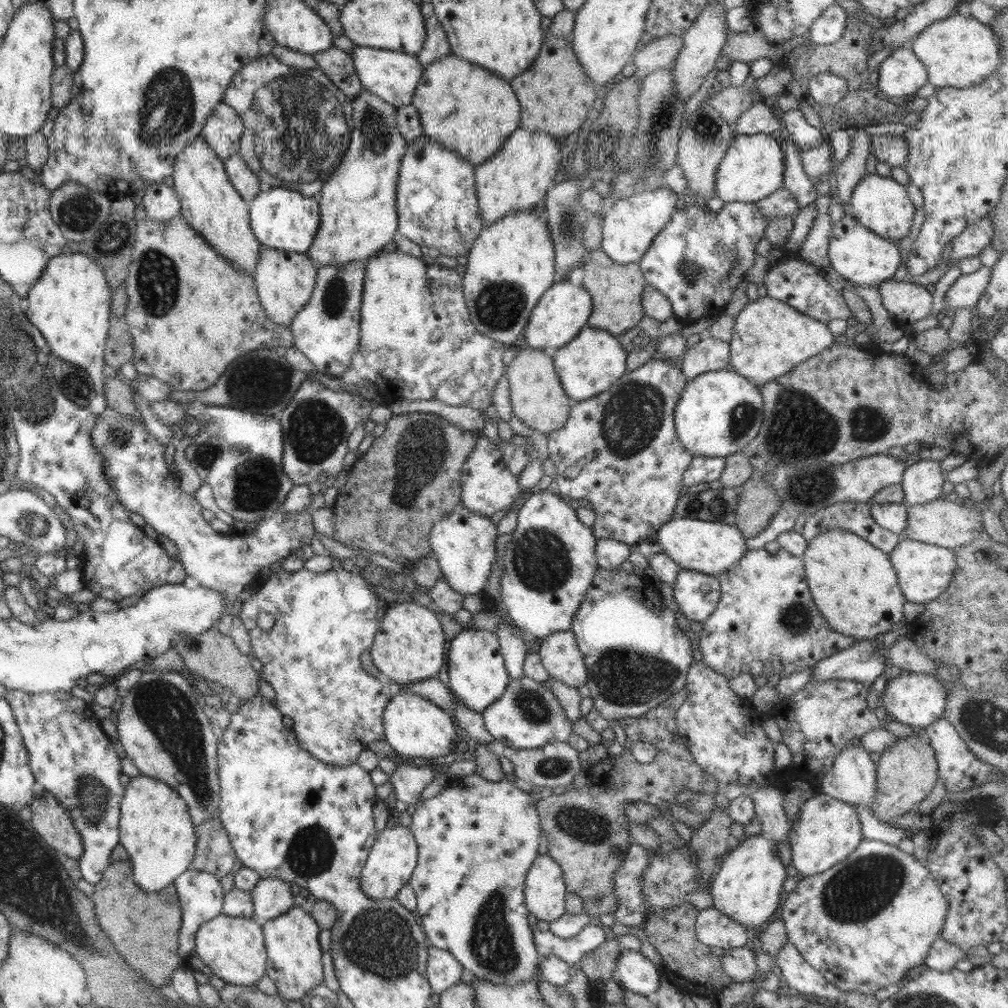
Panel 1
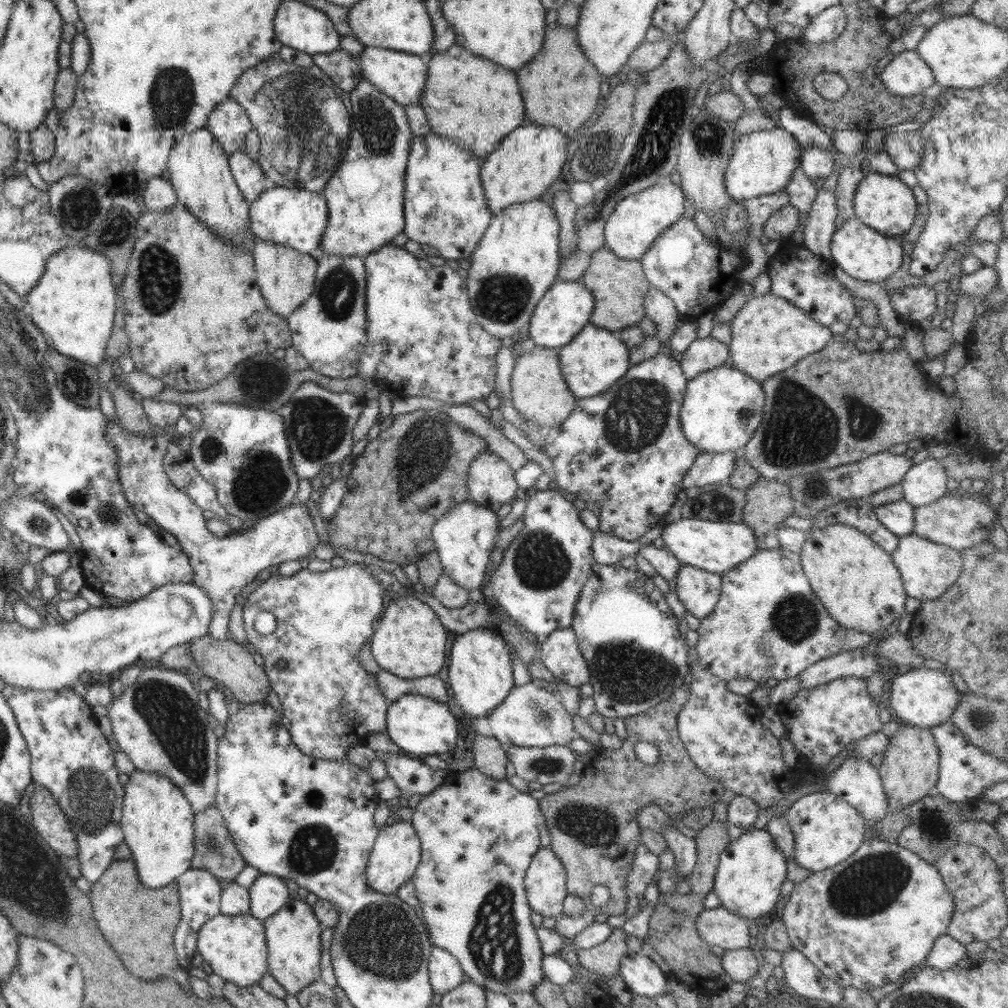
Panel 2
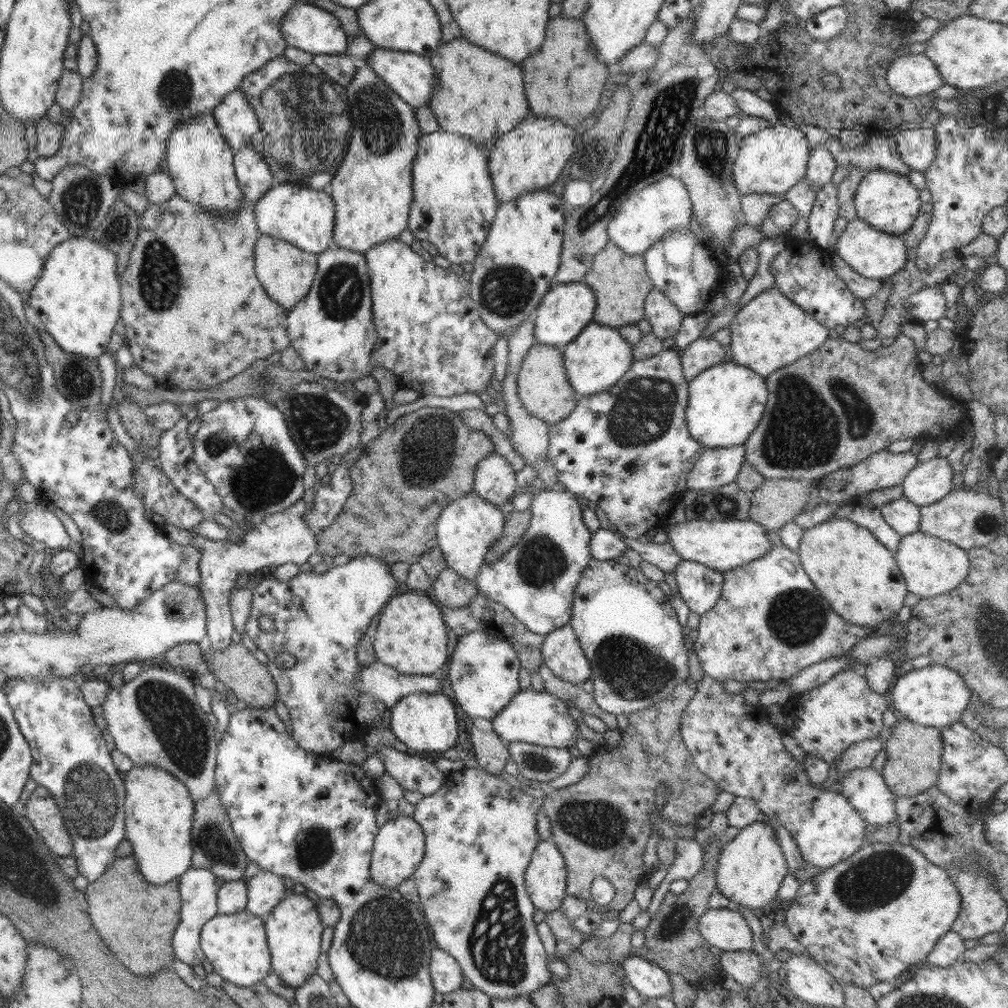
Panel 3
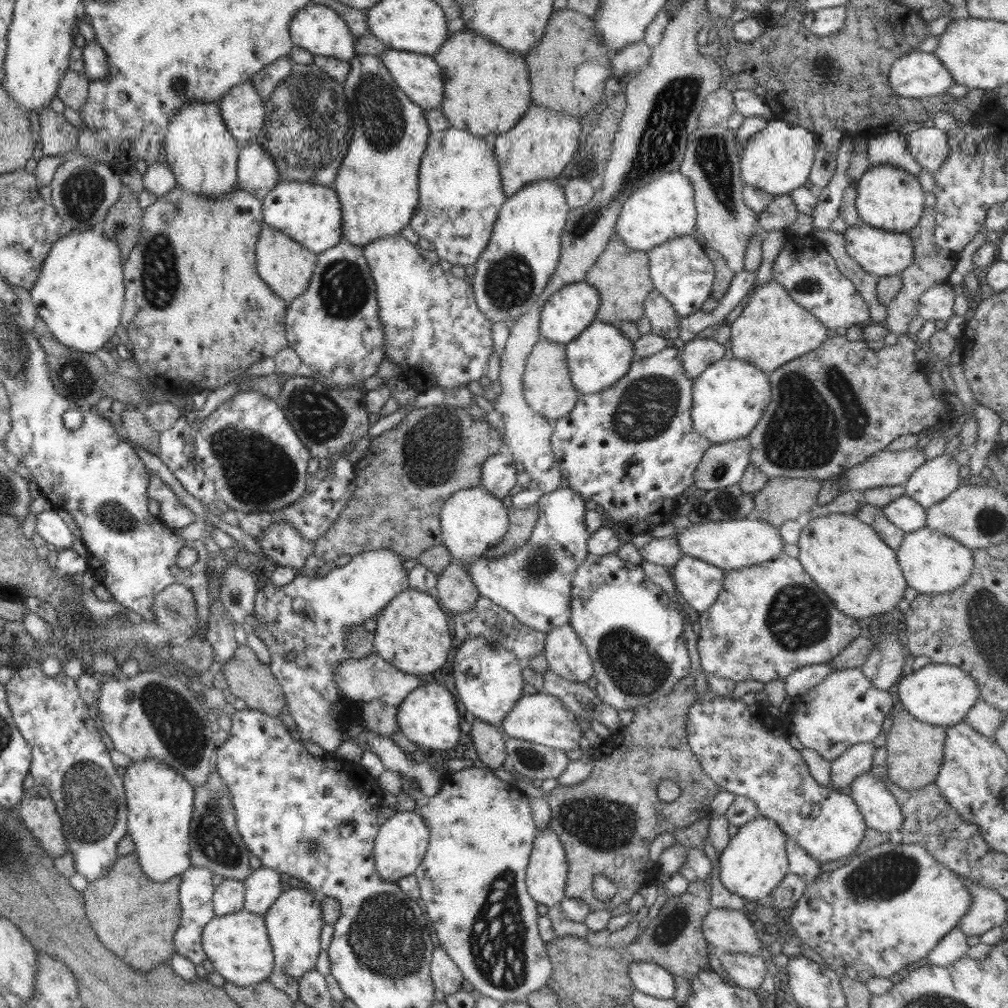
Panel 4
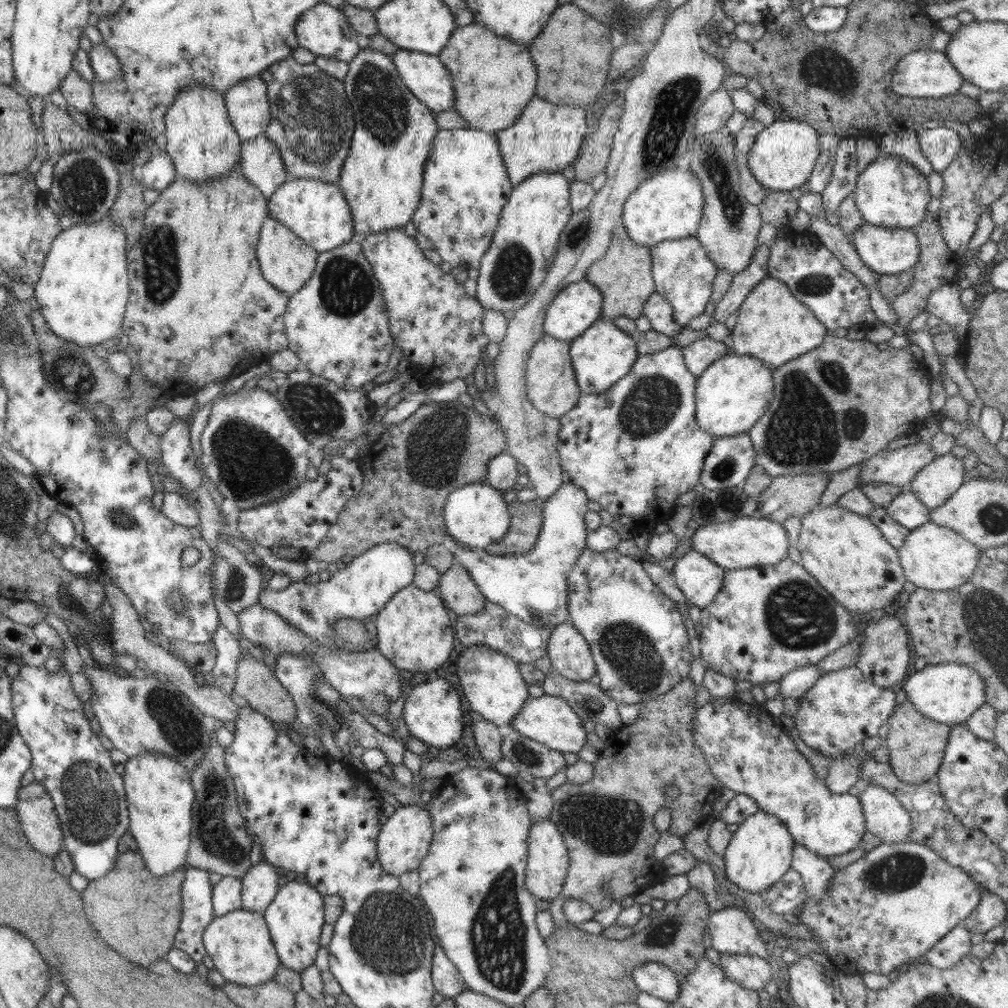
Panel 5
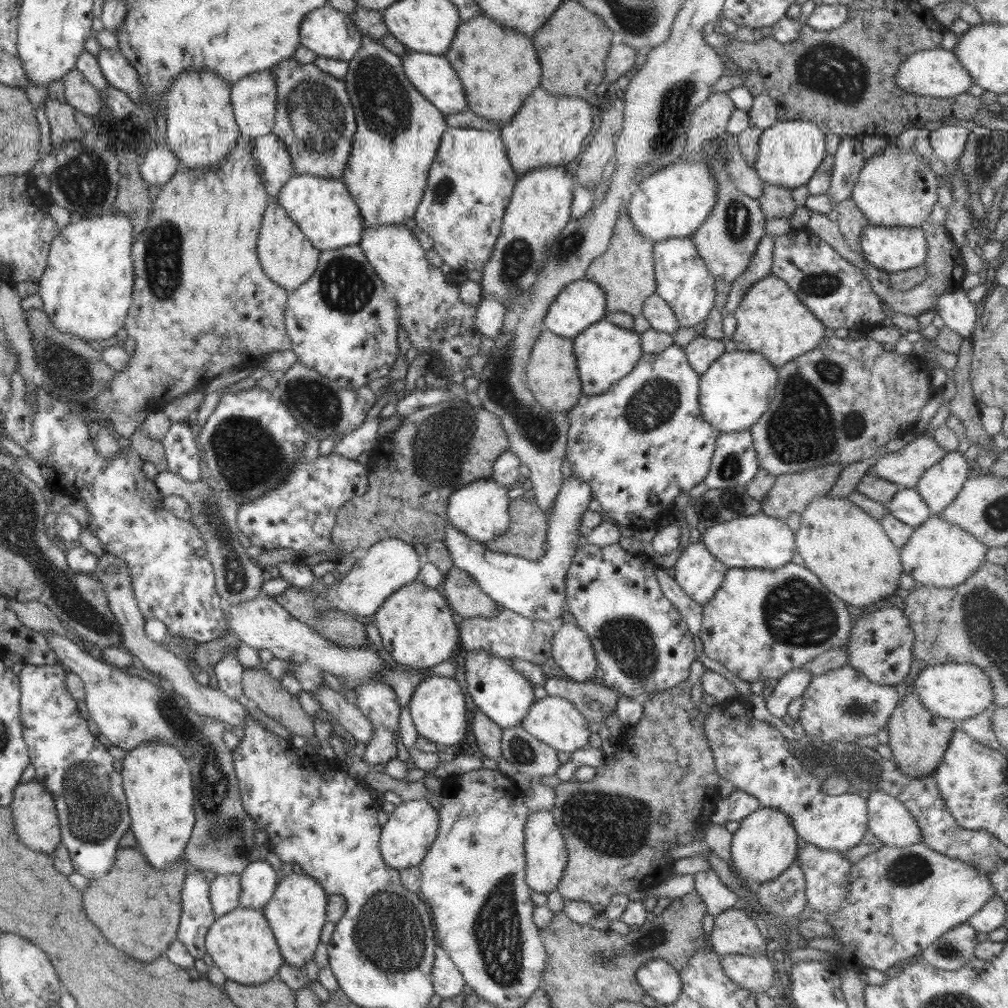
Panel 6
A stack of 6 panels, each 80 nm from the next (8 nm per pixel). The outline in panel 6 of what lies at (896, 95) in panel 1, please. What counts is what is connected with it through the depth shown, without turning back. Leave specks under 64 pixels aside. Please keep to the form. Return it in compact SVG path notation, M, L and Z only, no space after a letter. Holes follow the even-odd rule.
M942 47L931 50L920 50L910 54L898 74L896 74L896 85L898 89L908 93L933 98L951 98L967 93L967 90L974 85L972 76L960 65L958 57L953 51L944 50Z

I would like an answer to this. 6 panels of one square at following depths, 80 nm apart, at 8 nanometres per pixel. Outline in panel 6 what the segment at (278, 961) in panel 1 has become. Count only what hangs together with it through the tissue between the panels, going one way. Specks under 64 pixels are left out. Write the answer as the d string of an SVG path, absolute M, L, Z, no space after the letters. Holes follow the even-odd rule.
M303 871L285 876L277 883L274 894L262 913L274 933L286 963L303 968L307 962L313 960L314 951L321 941L322 929L327 921L327 896L320 883Z

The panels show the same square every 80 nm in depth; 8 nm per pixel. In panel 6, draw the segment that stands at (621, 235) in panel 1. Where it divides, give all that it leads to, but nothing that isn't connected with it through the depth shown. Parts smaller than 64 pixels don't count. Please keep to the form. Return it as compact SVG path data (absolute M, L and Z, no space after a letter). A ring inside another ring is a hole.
M678 160L644 177L632 191L627 211L635 229L654 243L668 238L690 237L718 202L718 182L704 163Z

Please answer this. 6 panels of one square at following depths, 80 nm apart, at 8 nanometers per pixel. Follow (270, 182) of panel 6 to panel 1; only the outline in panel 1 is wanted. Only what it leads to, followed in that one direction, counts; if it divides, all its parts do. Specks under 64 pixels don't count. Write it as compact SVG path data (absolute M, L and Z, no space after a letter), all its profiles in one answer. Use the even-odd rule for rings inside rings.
M238 153L228 157L223 162L223 165L230 183L232 183L240 197L248 204L265 189L262 186L262 181L253 174L252 169L245 164L243 158Z

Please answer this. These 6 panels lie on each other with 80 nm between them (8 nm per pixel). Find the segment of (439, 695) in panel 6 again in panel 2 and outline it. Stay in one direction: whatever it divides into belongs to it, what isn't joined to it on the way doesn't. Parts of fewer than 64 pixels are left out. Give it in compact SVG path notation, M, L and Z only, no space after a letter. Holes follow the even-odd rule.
M407 694L389 703L385 731L390 740L407 752L408 756L424 758L429 754L439 755L454 750L458 740L456 723L448 702L436 702L434 698Z

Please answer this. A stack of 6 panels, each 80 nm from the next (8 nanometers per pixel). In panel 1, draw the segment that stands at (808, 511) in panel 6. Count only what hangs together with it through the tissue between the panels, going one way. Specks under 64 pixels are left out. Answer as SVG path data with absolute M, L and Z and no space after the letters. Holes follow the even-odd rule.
M841 529L824 531L808 541L802 557L810 595L836 632L870 640L903 620L906 599L890 558L866 540Z

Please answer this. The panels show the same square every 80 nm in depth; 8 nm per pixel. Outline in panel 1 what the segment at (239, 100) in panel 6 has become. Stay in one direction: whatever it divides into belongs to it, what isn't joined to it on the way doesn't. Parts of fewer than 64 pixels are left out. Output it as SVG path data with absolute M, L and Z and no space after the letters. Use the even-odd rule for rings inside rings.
M221 102L209 115L201 136L217 156L225 161L239 151L243 129L244 122L238 113L229 104Z

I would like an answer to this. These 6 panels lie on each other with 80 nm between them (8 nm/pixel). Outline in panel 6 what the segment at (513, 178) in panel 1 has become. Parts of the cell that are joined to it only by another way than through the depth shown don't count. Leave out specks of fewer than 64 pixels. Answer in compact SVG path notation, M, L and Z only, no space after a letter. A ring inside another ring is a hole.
M542 87L536 88L528 95L518 113L512 117L510 123L500 129L499 133L518 178L532 169L544 166L565 166L571 160L575 160L576 156L584 150L584 144L588 141L591 135L590 130L594 126L591 102L591 99L575 98L574 94L570 96L550 95Z

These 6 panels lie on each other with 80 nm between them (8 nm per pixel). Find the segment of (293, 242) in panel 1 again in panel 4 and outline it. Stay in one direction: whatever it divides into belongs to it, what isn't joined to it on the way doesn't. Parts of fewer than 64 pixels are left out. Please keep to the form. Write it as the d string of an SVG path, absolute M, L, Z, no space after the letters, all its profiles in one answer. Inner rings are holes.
M288 181L261 199L262 218L273 229L286 233L304 248L319 255L343 240L343 212L338 195L332 187L314 183Z

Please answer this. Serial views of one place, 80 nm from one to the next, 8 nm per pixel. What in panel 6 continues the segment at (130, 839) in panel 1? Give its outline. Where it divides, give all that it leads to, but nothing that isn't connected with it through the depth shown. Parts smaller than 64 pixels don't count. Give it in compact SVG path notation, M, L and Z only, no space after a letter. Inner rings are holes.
M161 740L145 742L127 751L121 761L130 829L137 840L137 848L154 868L164 870L183 856L195 823L190 762L179 750Z

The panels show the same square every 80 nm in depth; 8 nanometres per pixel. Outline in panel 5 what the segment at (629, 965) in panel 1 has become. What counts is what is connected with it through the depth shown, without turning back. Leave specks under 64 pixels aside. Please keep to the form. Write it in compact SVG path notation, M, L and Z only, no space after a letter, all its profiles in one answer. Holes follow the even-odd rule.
M648 962L637 966L632 972L635 985L660 1000L674 1001L681 991L681 982L665 964Z

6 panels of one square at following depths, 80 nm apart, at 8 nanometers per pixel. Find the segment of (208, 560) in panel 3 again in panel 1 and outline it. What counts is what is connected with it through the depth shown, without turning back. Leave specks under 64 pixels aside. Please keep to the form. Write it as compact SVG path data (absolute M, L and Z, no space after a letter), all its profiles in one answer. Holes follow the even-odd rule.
M106 408L97 414L91 430L91 444L105 458L106 478L121 505L143 516L158 535L167 537L176 545L177 558L186 575L195 578L204 588L224 596L224 613L230 613L242 600L244 586L254 582L260 570L282 563L292 554L301 555L302 547L310 545L313 536L317 535L311 518L316 509L326 506L324 490L314 495L310 506L304 511L284 513L278 510L232 538L214 531L202 517L196 497L180 489L179 478L173 476L164 459L166 446L160 444L143 423L135 423L128 415Z

